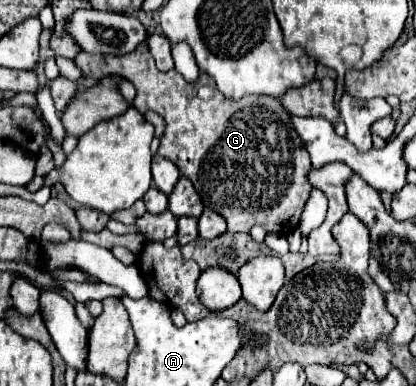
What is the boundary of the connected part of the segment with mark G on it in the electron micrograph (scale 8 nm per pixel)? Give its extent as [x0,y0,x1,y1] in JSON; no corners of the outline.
[74,41,312,235]

